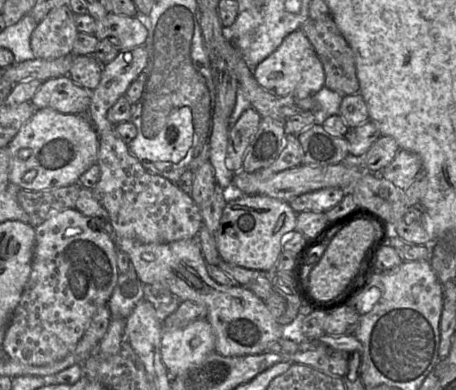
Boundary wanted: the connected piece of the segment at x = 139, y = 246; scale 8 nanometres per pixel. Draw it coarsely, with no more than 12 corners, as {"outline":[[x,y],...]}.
{"outline":[[115,237],[139,280],[206,306],[215,352],[258,355],[291,326],[208,273],[197,238]]}

